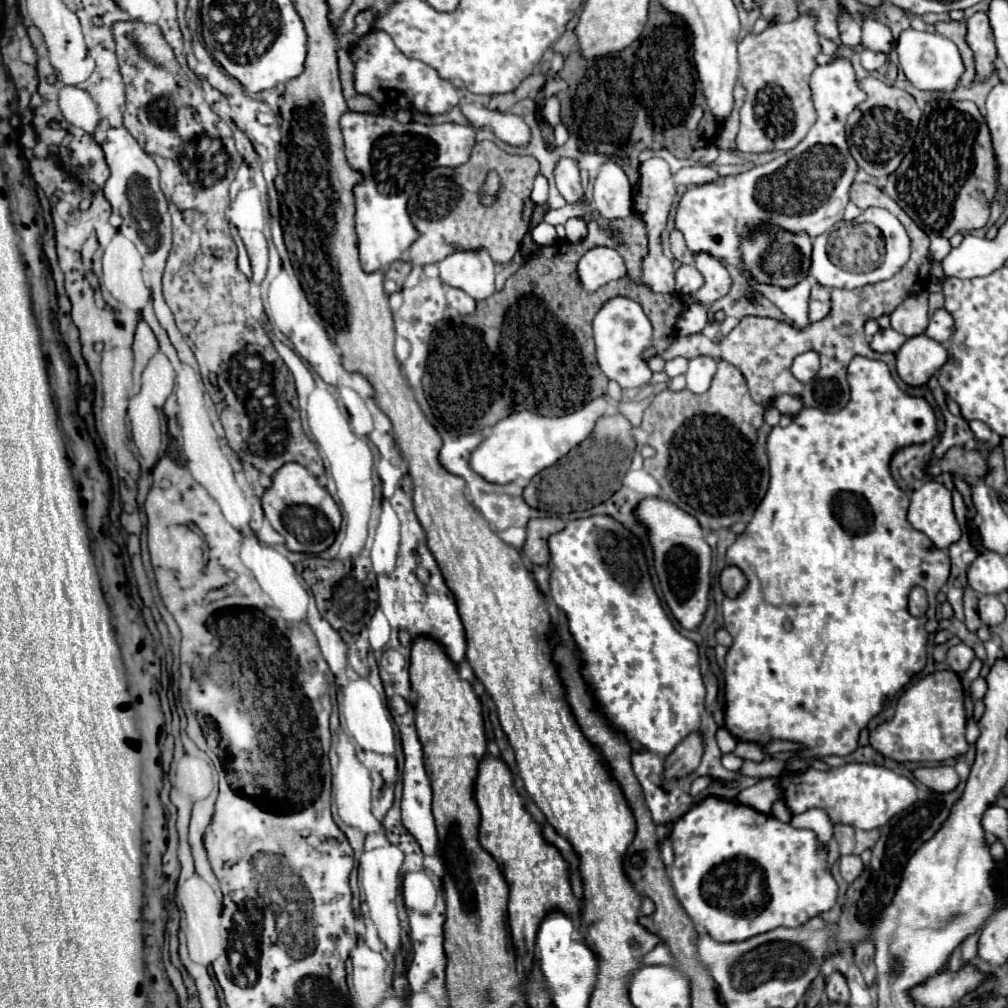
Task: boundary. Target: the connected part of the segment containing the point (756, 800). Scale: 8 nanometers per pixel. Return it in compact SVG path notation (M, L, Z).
M769 777L769 779L759 781L757 785L741 791L737 801L743 805L749 805L761 813L771 813L773 801L781 799L781 795L783 795L783 791L779 787L779 777Z

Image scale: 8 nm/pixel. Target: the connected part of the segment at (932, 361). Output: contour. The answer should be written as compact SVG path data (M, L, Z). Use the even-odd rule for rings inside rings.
M915 335L897 351L897 373L907 385L925 385L949 359L947 349L927 335Z

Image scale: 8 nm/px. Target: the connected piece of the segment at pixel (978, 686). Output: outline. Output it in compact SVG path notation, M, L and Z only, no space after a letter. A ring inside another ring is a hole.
M979 676L969 687L969 694L973 701L982 700L987 691L987 683L985 678Z

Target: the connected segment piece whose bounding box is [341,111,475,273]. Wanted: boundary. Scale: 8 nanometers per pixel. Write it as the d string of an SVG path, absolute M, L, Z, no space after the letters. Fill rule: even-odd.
M349 111L341 117L341 131L345 137L347 161L365 175L365 181L355 187L355 229L361 265L367 273L373 273L401 259L403 251L419 237L407 213L407 197L413 191L415 177L425 175L431 167L459 167L467 163L475 145L475 129L455 123L399 123L395 117Z

